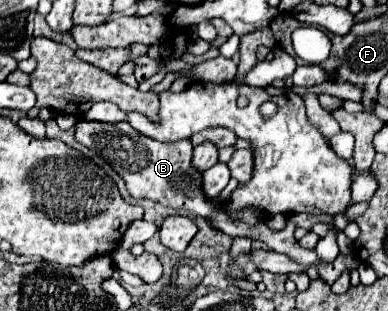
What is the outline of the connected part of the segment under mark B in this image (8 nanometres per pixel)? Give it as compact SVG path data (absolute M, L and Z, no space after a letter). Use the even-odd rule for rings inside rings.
M78 120L76 124L76 140L88 148L92 148L98 156L102 156L126 182L126 188L130 196L136 200L152 200L160 202L162 206L170 208L184 208L192 210L202 218L210 218L212 224L222 230L224 234L232 238L252 238L258 242L264 242L268 250L272 252L282 252L290 256L292 260L300 264L320 264L318 256L314 250L302 250L302 246L294 240L294 231L297 227L311 229L316 222L332 222L334 216L331 215L310 215L306 213L294 214L288 218L286 228L276 232L268 228L264 222L256 226L248 226L244 222L234 222L230 220L224 212L216 208L214 202L206 200L202 192L202 174L192 168L192 142L190 140L176 140L176 142L158 142L148 136L142 136L138 130L130 128L128 122L116 122L116 124L104 124L104 122L90 122L90 120Z

